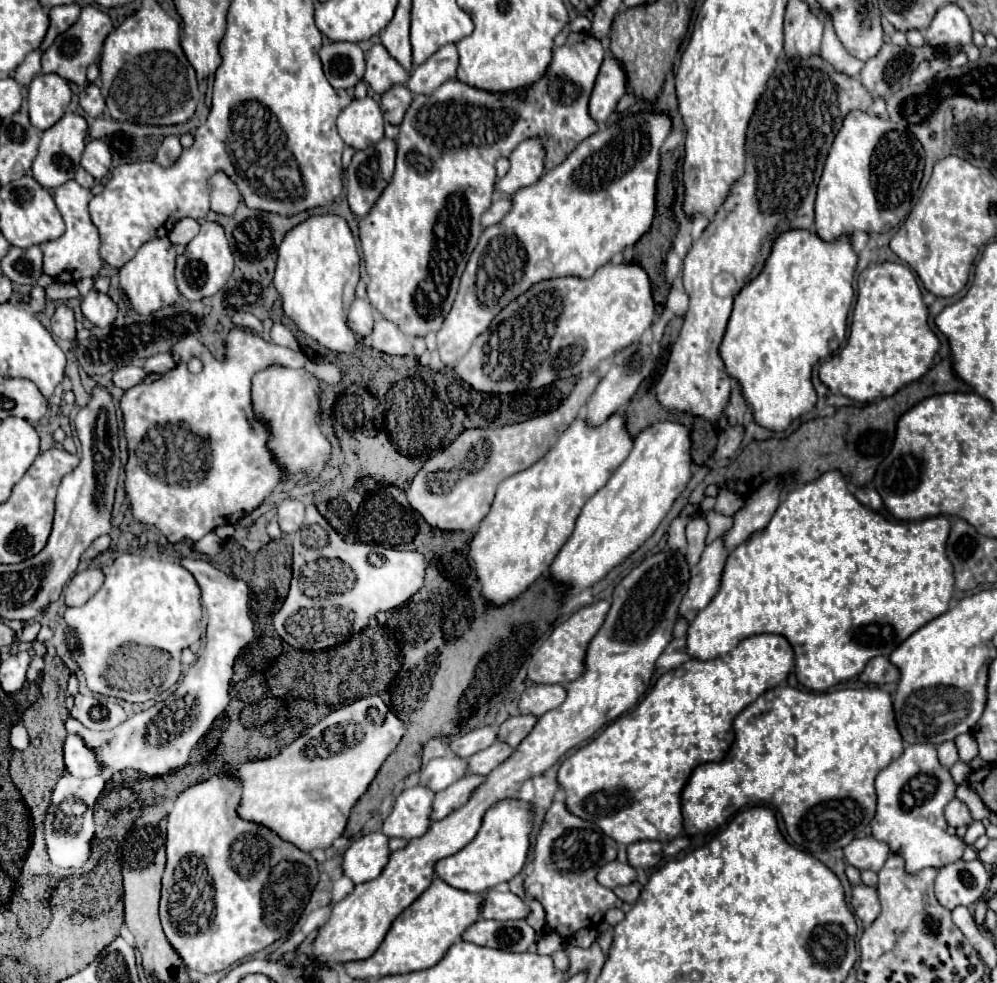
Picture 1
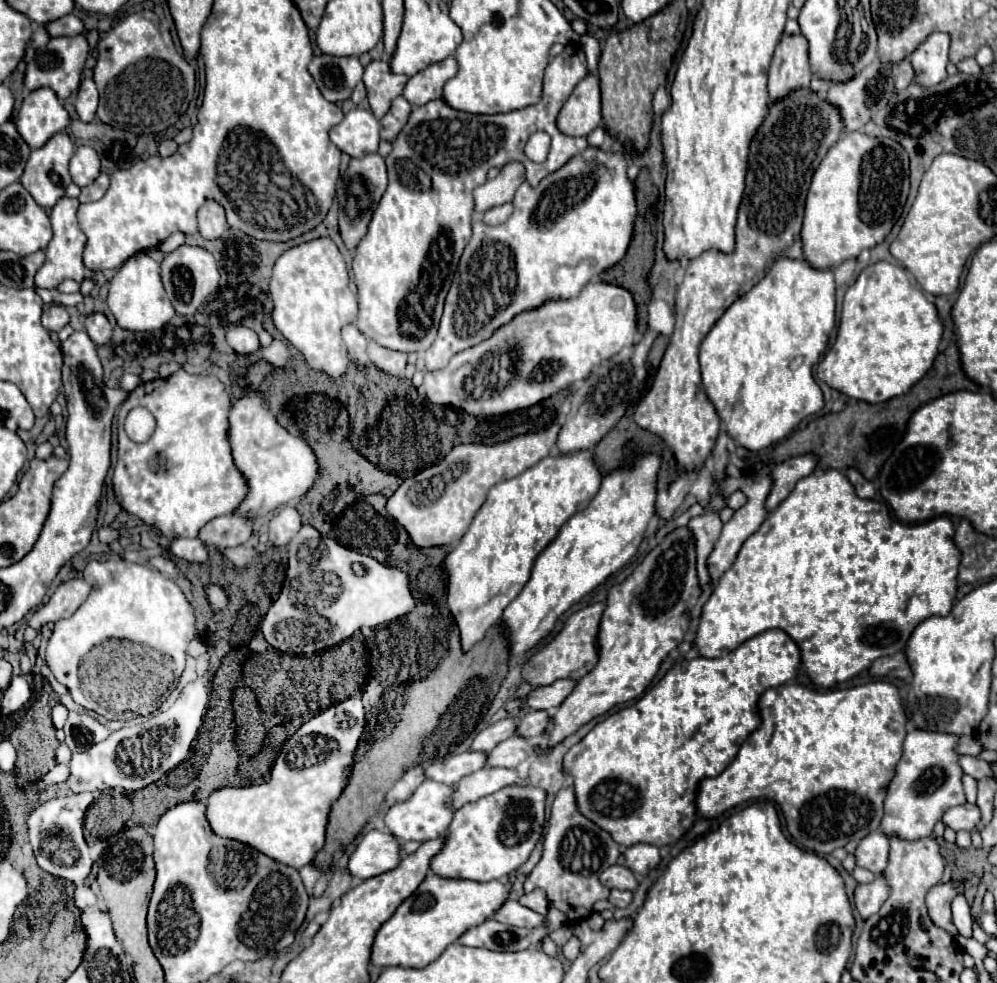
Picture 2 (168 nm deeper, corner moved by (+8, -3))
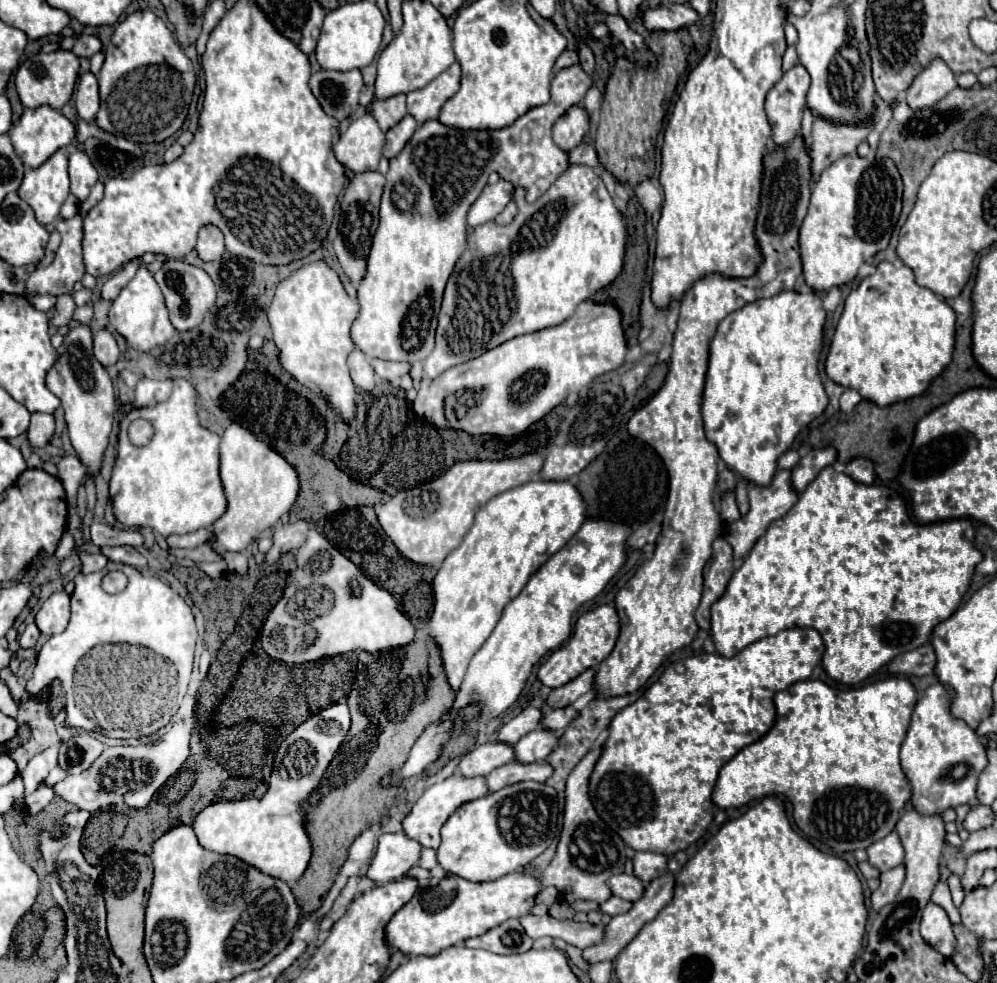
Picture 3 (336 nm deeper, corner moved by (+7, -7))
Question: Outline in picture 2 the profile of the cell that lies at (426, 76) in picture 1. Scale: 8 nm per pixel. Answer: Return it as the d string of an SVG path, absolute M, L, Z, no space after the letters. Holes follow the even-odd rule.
M449 56L411 76L403 90L403 96L407 98L407 102L411 102L411 106L423 106L431 102L431 98L441 98L445 82L455 74L457 74L457 62L453 56Z

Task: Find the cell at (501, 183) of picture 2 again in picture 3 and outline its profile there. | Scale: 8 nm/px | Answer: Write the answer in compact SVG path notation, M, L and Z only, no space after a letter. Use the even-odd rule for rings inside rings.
M498 180L494 186L488 184L470 208L468 224L480 226L480 224L486 224L486 222L494 220L504 210L504 206L512 200L510 198L512 192L514 192L514 186L506 180Z

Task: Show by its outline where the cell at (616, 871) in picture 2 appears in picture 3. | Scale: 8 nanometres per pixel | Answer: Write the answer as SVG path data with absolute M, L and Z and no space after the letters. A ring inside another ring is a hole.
M616 874L608 880L608 886L614 896L636 902L644 894L644 884L634 874Z

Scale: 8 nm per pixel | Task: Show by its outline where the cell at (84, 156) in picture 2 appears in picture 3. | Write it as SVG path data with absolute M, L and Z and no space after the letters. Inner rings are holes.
M72 152L68 156L70 166L68 166L68 174L70 174L70 192L84 202L90 194L90 188L96 184L98 180L98 172L92 166L92 162L88 160L88 156L84 152Z

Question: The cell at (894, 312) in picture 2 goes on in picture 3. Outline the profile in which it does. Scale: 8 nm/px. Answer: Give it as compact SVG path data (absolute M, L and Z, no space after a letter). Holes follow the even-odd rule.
M880 262L876 274L864 278L846 298L826 358L826 374L840 386L856 388L862 398L888 406L930 386L952 360L954 334L956 314L944 300L918 286L908 266Z

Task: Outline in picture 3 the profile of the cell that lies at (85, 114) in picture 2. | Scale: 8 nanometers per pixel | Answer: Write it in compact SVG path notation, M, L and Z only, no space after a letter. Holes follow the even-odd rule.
M86 72L86 74L80 76L74 104L76 104L76 110L78 110L80 118L84 118L86 122L94 120L94 116L96 116L100 107L100 97L98 80L92 72Z

